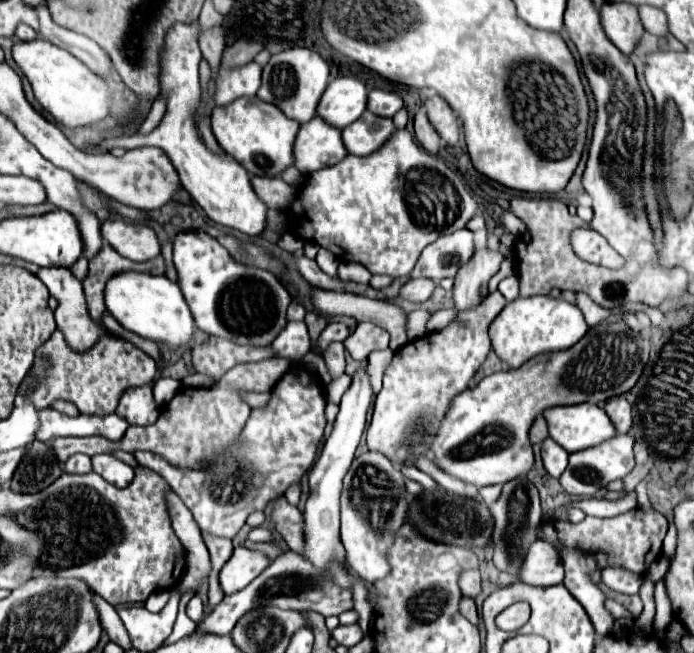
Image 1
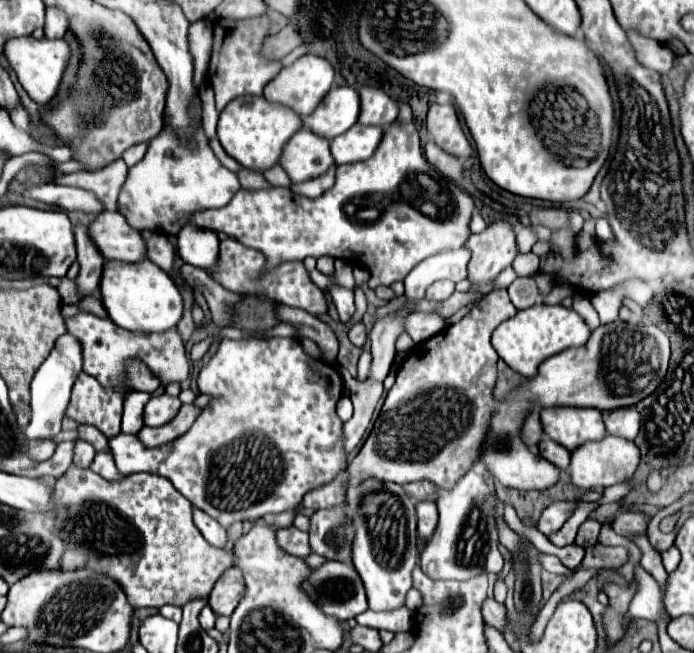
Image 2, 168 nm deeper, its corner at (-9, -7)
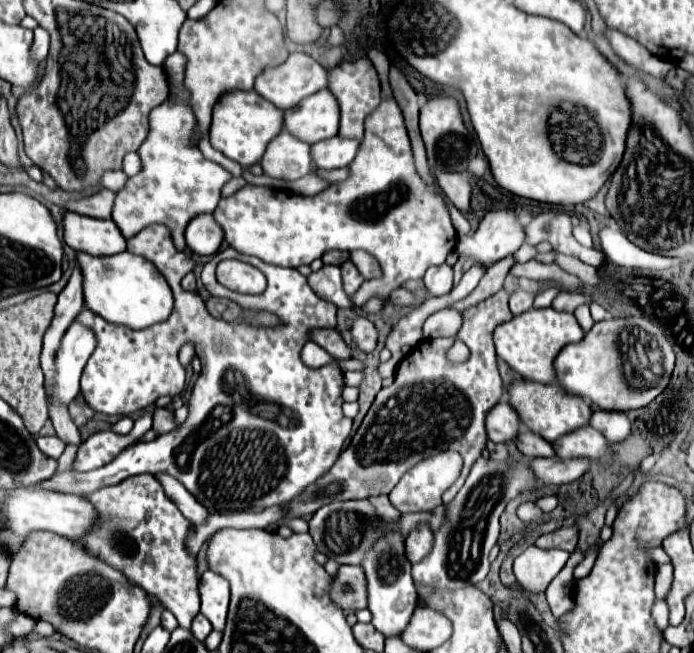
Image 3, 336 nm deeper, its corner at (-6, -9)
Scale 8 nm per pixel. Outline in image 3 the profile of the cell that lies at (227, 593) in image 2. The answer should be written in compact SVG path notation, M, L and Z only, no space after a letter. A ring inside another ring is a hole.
M204 571L200 577L200 585L198 585L198 593L200 593L200 613L212 623L212 627L216 631L222 631L226 625L226 613L228 613L228 581L224 581L224 577L212 573L212 571Z

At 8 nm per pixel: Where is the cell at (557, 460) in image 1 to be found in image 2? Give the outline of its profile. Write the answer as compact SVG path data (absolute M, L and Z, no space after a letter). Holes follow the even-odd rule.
M543 437L539 443L539 451L541 451L541 457L545 457L549 463L559 467L561 471L567 471L569 463L571 463L571 453L563 445L555 443L553 439Z

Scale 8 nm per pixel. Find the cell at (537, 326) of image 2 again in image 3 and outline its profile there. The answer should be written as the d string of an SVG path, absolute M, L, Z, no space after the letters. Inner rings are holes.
M552 307L548 309L530 309L522 315L512 317L510 321L502 323L494 331L494 343L496 353L500 359L504 359L520 377L538 381L538 383L554 383L556 371L554 371L554 357L560 353L560 349L568 343L580 341L584 337L582 327L578 325L576 317L572 313L562 313Z

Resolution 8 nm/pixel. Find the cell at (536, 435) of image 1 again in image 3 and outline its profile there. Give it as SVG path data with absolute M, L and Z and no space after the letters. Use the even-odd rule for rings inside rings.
M502 399L486 415L486 437L494 443L508 443L520 431L518 413Z

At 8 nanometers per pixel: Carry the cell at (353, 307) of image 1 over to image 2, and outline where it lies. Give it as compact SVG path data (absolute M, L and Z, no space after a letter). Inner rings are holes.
M409 313L405 317L405 333L411 335L415 343L431 339L445 327L445 319L435 313Z

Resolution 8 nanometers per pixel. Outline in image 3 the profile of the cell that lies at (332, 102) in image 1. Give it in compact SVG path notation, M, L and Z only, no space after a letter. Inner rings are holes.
M328 89L300 101L300 105L284 111L284 129L296 139L312 145L338 133L340 109Z

